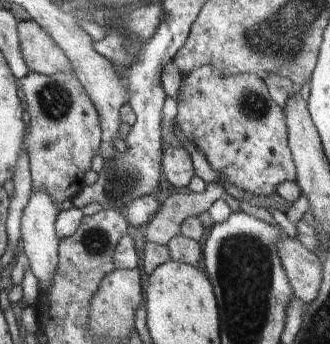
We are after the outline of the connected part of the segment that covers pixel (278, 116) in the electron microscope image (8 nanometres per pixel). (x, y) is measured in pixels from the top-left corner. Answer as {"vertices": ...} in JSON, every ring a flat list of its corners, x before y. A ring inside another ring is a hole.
{"vertices":[[204,65,190,71,181,87,181,96,178,103,178,114,174,119,174,123,194,144,206,155,208,162,220,174,223,174,228,180,231,180,238,188,245,188,247,191,257,196,267,196,276,193,277,185,283,181,296,181,296,165,294,164,291,150,288,144,288,129,286,124,286,115,284,109,279,107,278,103,270,96,266,83,255,74,235,74,222,76,212,65]]}

